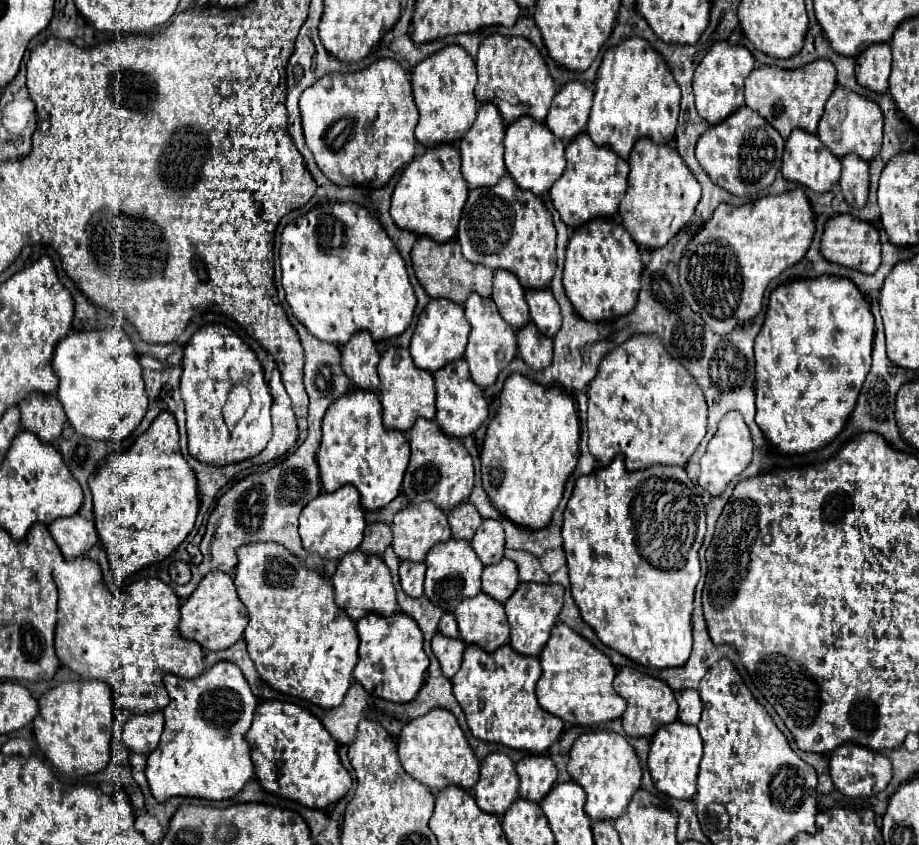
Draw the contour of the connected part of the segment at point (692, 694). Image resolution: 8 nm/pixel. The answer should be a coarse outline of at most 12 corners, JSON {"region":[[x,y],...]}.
{"region":[[696,690],[676,692],[678,720],[696,726],[702,712]]}

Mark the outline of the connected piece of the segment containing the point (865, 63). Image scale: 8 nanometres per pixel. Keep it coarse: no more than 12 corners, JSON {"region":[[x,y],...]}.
{"region":[[872,44],[856,58],[856,80],[888,92],[892,52]]}

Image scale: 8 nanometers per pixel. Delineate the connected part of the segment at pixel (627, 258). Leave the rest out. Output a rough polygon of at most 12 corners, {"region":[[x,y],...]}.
{"region":[[596,218],[566,250],[564,290],[606,322],[638,300],[640,250]]}

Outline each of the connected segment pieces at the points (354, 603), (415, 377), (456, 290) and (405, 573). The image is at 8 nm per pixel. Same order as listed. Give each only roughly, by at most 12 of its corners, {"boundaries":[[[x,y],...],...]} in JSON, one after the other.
{"boundaries":[[[358,550],[332,576],[352,622],[398,610],[388,566]],[[404,348],[378,364],[382,422],[406,432],[432,420],[432,374]],[[428,236],[412,248],[412,266],[430,298],[464,304],[488,298],[492,270],[468,262],[456,240]],[[422,562],[400,564],[400,584],[408,596],[424,594]]]}

